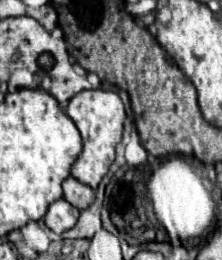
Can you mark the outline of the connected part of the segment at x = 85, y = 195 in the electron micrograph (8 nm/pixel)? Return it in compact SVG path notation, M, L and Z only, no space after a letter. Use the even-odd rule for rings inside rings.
M68 176L68 178L64 180L62 188L64 188L64 198L66 198L72 206L76 206L78 210L84 210L84 208L88 208L88 206L94 202L94 190L92 190L90 186L86 186L86 184L80 184L80 182L78 182L76 178L72 178L72 176Z

